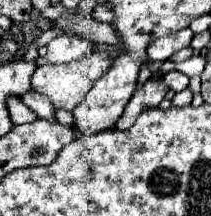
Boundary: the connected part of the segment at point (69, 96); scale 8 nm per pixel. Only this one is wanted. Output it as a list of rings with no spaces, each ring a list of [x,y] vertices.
[[[90,51],[84,59],[80,61],[72,61],[66,65],[42,65],[34,71],[32,75],[32,89],[46,95],[52,105],[56,109],[64,109],[64,111],[74,111],[82,97],[86,95],[88,87],[102,75],[106,73],[106,69],[110,67],[110,51]]]

